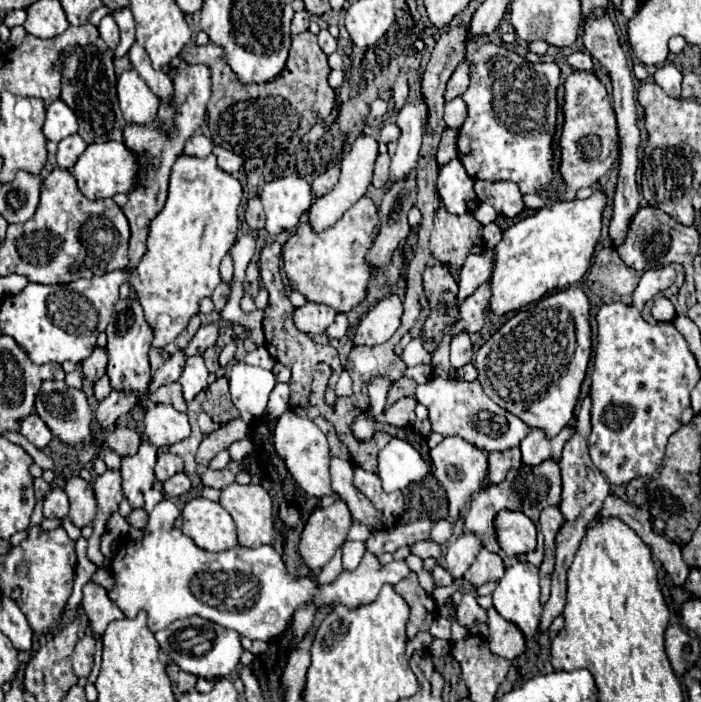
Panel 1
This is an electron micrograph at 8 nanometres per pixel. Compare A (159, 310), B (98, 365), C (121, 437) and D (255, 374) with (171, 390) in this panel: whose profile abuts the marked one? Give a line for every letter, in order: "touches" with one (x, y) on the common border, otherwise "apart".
A: apart
B: apart
C: apart
D: apart

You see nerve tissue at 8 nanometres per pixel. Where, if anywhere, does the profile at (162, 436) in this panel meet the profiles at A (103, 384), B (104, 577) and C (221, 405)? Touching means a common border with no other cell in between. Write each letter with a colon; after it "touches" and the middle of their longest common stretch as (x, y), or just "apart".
A: apart
B: apart
C: apart

